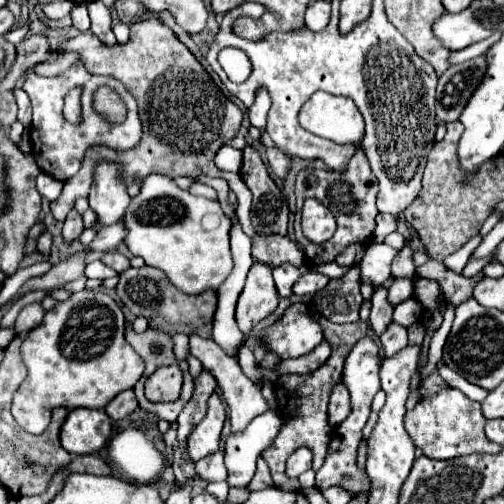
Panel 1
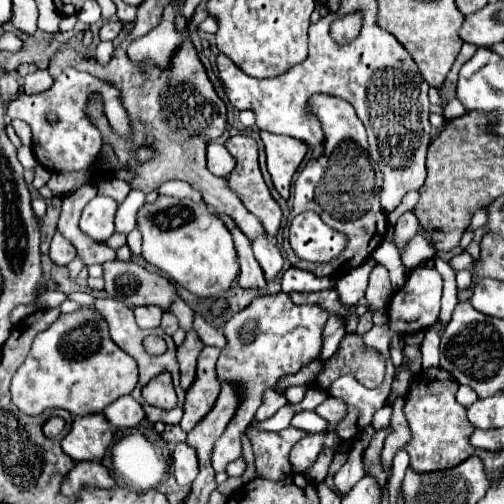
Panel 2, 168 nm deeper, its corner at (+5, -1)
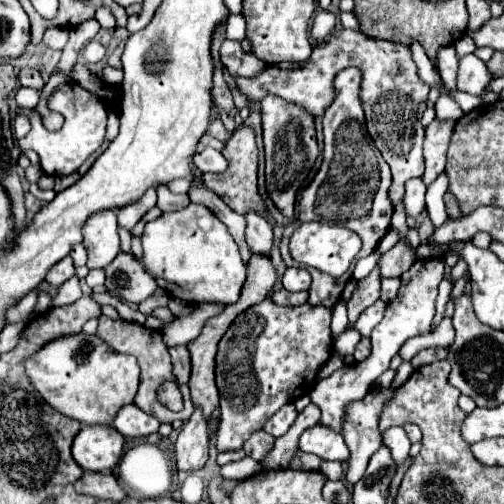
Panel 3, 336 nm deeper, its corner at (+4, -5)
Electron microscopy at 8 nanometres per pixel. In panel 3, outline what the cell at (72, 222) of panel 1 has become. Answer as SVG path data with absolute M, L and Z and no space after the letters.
M66 256L66 258L62 258L58 264L54 264L52 268L50 268L50 272L48 272L48 276L46 276L46 282L50 284L50 286L62 286L66 280L70 280L74 276L74 266L72 266L72 258L70 256Z

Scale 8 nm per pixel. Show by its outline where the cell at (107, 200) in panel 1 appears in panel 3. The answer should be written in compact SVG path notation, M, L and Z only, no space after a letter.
M104 210L102 214L94 214L90 222L86 222L84 234L84 248L88 252L86 266L106 268L120 252L120 238L118 238L118 224L116 214Z

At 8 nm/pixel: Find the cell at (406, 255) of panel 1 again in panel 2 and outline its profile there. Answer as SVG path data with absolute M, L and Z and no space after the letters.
M405 212L397 222L395 222L395 238L393 238L393 244L397 246L397 250L401 252L403 246L419 232L419 226L417 226L417 218L413 216L413 212Z

